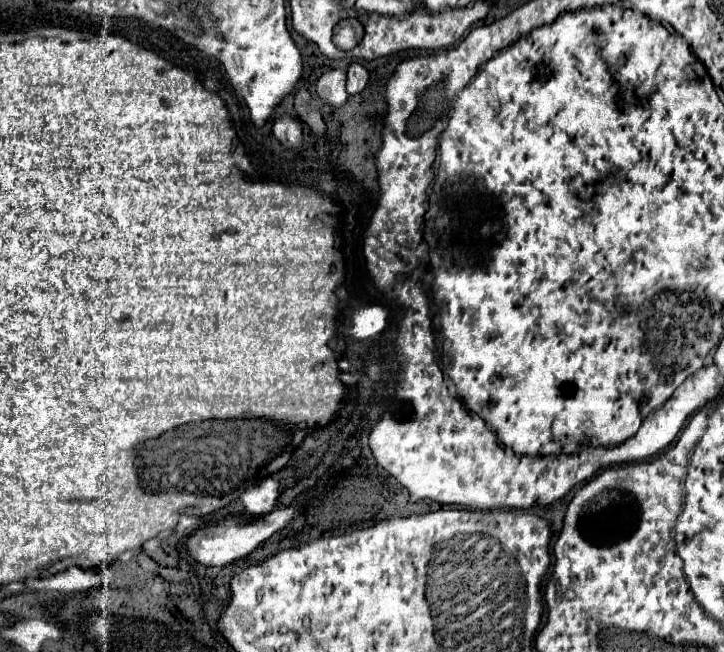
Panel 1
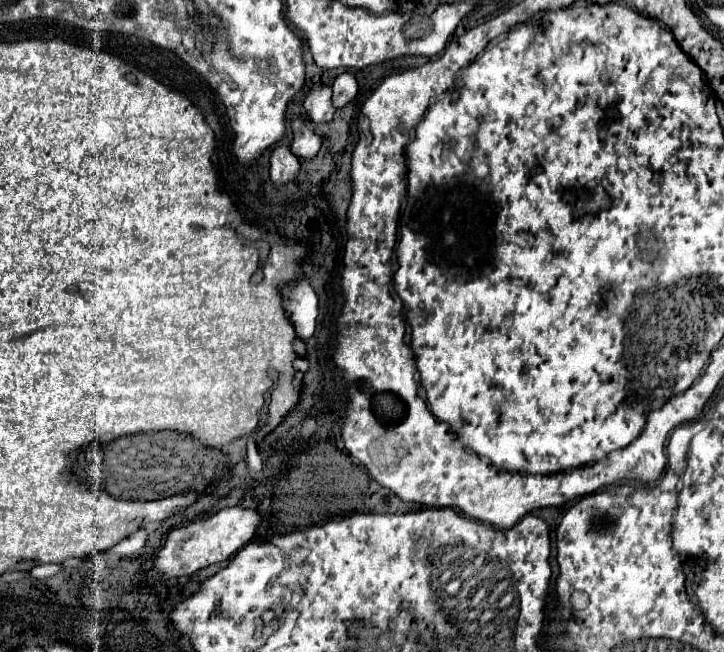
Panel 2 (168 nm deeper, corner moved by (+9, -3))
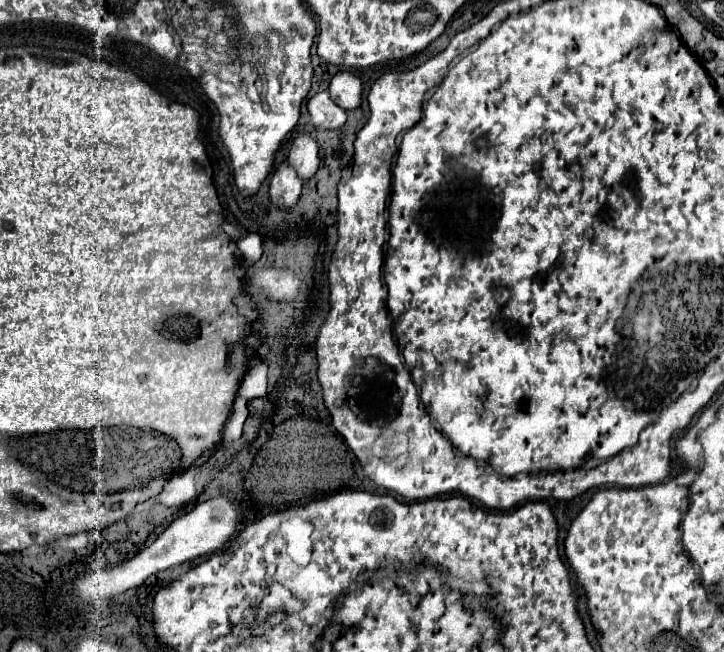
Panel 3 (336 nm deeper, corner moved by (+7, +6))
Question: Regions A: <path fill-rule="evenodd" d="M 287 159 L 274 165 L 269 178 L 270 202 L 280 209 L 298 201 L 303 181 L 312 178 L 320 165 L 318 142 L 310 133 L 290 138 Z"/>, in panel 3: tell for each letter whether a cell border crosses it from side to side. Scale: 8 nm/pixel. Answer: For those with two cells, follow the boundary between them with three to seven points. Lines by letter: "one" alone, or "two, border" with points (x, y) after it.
A: two, border (287, 159), (294, 170), (302, 181)

